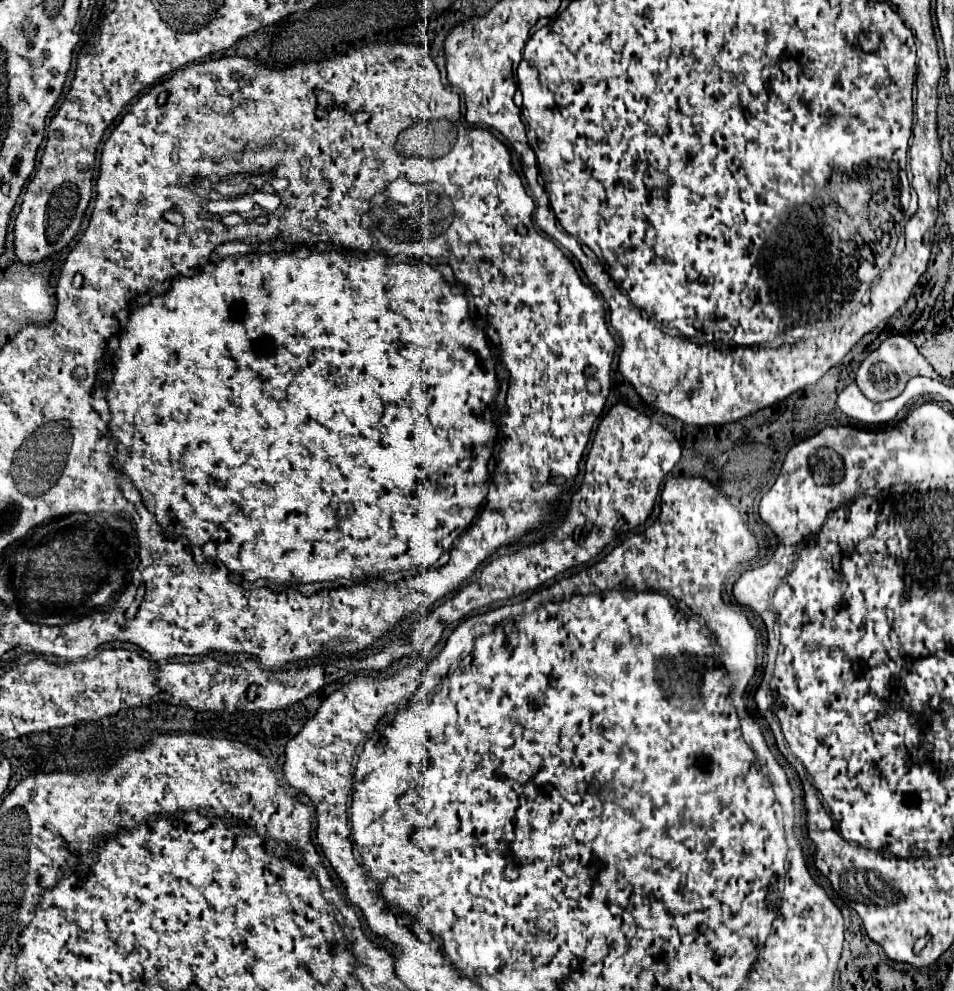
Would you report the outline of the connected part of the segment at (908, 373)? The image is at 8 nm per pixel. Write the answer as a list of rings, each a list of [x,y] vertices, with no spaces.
[[[889,336],[885,342],[881,342],[881,346],[877,350],[873,350],[859,366],[857,370],[857,386],[859,390],[873,402],[883,402],[883,400],[891,400],[895,396],[899,396],[905,388],[905,384],[913,378],[913,376],[931,376],[937,378],[937,372],[933,370],[933,366],[919,354],[919,350],[915,348],[915,344],[911,340],[907,340],[905,336]]]

